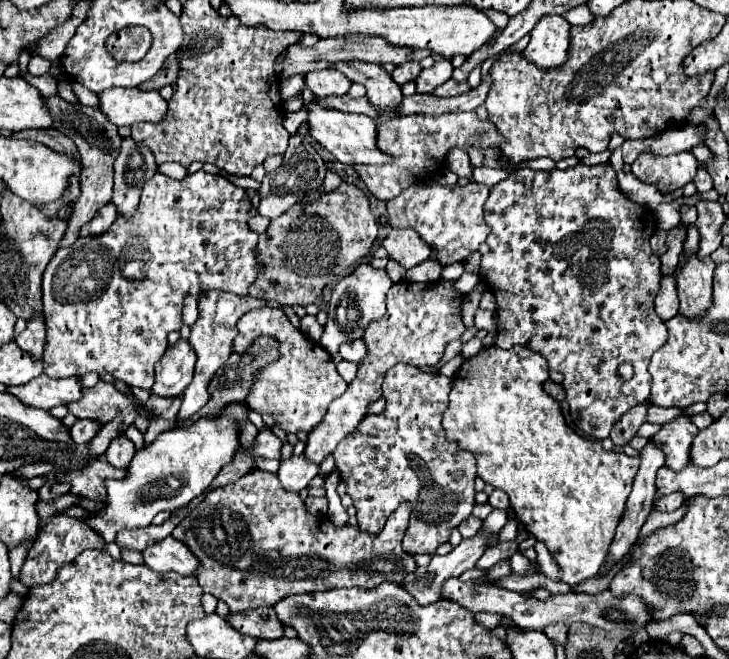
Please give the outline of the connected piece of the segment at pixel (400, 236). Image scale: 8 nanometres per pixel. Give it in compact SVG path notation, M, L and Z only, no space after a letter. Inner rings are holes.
M392 229L382 239L382 247L388 251L388 259L398 261L406 269L412 269L430 257L430 247L414 229Z

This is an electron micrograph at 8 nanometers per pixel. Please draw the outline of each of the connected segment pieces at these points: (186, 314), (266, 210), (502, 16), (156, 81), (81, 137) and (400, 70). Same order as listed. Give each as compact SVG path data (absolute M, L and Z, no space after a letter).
M188 295L188 297L184 299L182 321L184 321L186 325L194 325L194 323L196 323L196 317L198 317L198 301L196 301L196 297Z
M260 197L258 215L264 215L268 219L276 219L284 211L288 211L294 203L296 203L296 197Z
M480 9L482 13L486 13L488 17L490 17L490 21L496 25L496 27L500 27L500 29L504 29L504 25L508 25L508 21L510 21L510 17L506 15L506 13L500 13L500 11L494 11L494 9Z
M172 55L172 57L168 57L168 61L164 61L164 65L160 67L160 71L156 73L156 77L152 77L150 79L150 87L142 87L140 85L140 89L162 89L164 85L174 85L174 81L176 81L176 77L178 77L178 57L176 55Z
M60 95L44 97L44 103L46 103L46 109L54 121L54 129L72 137L74 143L78 145L80 155L82 155L82 171L80 171L82 195L74 203L72 215L68 219L68 229L58 243L58 247L68 247L80 237L80 227L86 225L96 215L96 211L112 199L112 165L120 153L122 137L118 135L118 127L112 125L110 121L106 121L104 113L100 113L100 109L96 109L96 107L84 107L80 103L68 103Z
M408 61L408 63L398 65L398 67L392 71L392 79L394 79L398 85L404 85L404 83L408 83L408 81L414 81L414 77L420 75L420 71L422 71L420 63Z

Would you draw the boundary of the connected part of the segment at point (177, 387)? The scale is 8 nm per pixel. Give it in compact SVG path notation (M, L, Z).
M186 339L170 345L164 357L154 365L156 383L152 391L160 397L178 397L190 385L194 373L196 353Z

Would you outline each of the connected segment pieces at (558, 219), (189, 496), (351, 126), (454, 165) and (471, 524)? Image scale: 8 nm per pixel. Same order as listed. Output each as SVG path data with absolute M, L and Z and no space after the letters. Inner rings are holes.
M610 163L604 165L594 165L594 167L586 167L586 165L576 165L576 167L568 167L564 171L560 169L552 169L552 171L534 171L534 169L516 169L514 173L510 173L504 181L500 181L498 185L490 187L490 195L484 203L484 219L490 227L490 235L486 239L490 251L486 255L482 255L482 265L480 265L480 281L484 281L488 285L488 289L494 293L498 309L496 309L496 319L498 319L498 335L496 335L496 345L502 349L510 349L514 345L524 345L528 349L534 349L538 353L542 353L550 365L550 369L556 369L560 373L564 373L564 391L566 391L566 401L570 405L570 417L574 421L574 425L586 433L592 439L606 439L610 435L612 425L632 407L648 401L650 397L650 377L648 377L648 361L652 357L652 353L664 345L664 341L668 339L666 333L666 325L664 321L656 315L654 311L654 297L660 289L660 259L652 253L650 249L650 237L656 231L654 225L654 213L644 207L638 205L634 201L630 201L624 193L620 193L618 189L618 179L616 179L616 171L612 169ZM620 363L632 363L634 367L634 377L630 381L622 381L616 375L616 369Z
M244 403L228 405L228 409L220 413L220 417L198 419L188 427L178 427L160 433L154 443L136 451L122 479L104 481L104 507L86 517L86 525L96 531L104 541L112 543L120 531L148 527L156 513L172 513L174 509L188 505L192 499L204 493L216 473L220 473L220 469L228 465L228 461L232 461L236 449L240 447L238 425L234 423L234 417L246 419L248 411L250 409Z
M316 101L306 105L308 109L308 133L322 145L326 147L340 163L368 163L368 165L384 165L388 163L392 157L388 157L386 153L380 153L376 149L376 123L370 117L364 115L356 115L356 113L344 113L338 109L328 109L318 105Z
M454 149L450 155L448 155L448 161L446 161L448 169L452 173L456 173L458 177L464 177L464 179L472 179L472 165L470 165L470 157L466 151L460 151L460 149Z
M470 515L470 517L460 525L460 529L458 529L458 531L462 533L462 537L464 537L464 539L468 539L468 537L472 537L472 535L476 535L476 533L478 533L478 527L480 527L478 519Z

